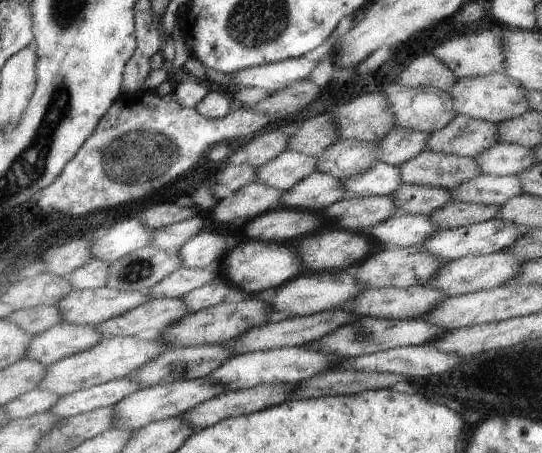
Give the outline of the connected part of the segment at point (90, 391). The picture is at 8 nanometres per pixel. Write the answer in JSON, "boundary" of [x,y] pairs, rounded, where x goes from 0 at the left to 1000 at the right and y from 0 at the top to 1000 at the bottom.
{"boundary":[[[236,832],[218,834],[114,874],[90,907],[111,927],[129,925],[166,905],[208,896],[258,859],[262,859],[260,848],[251,839]]]}

